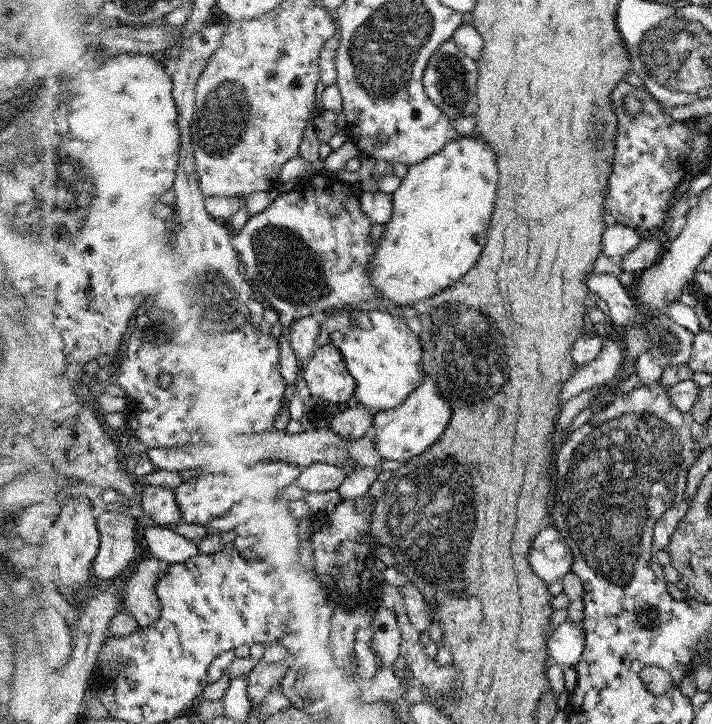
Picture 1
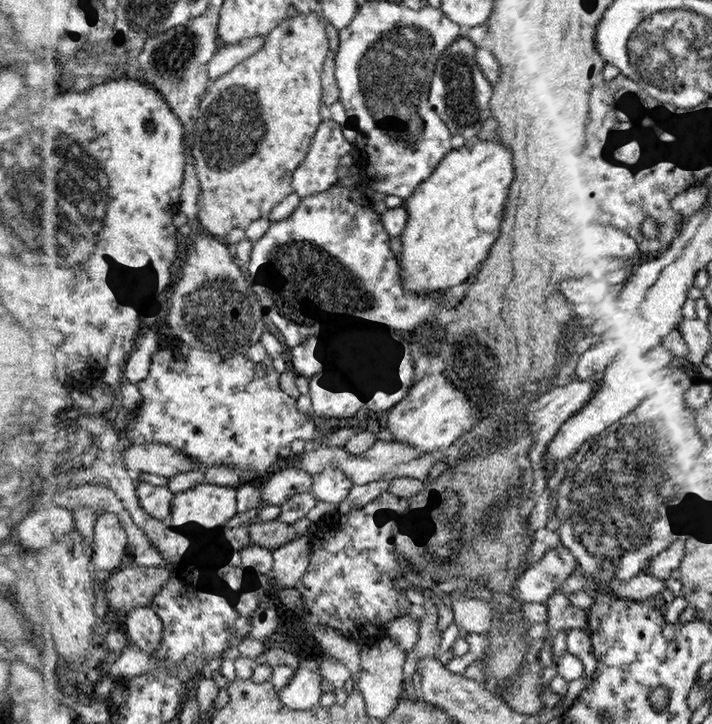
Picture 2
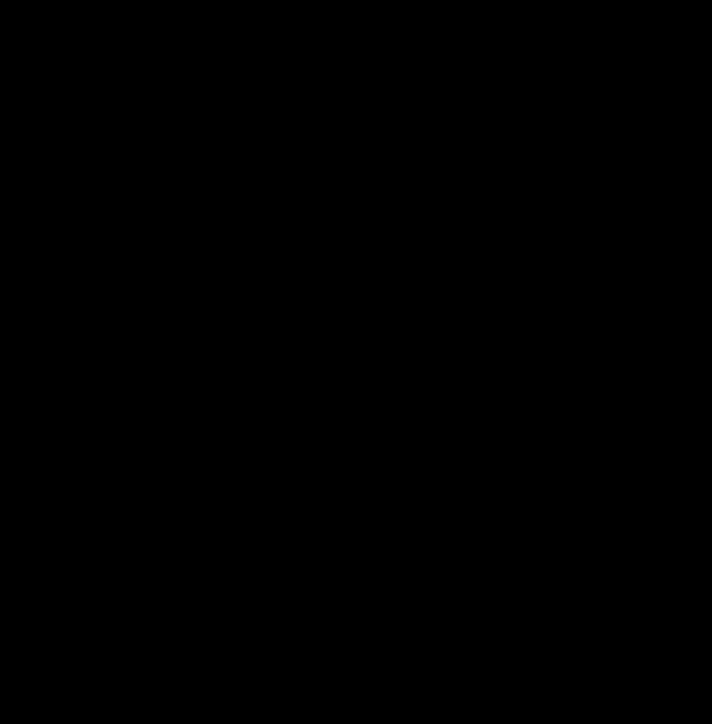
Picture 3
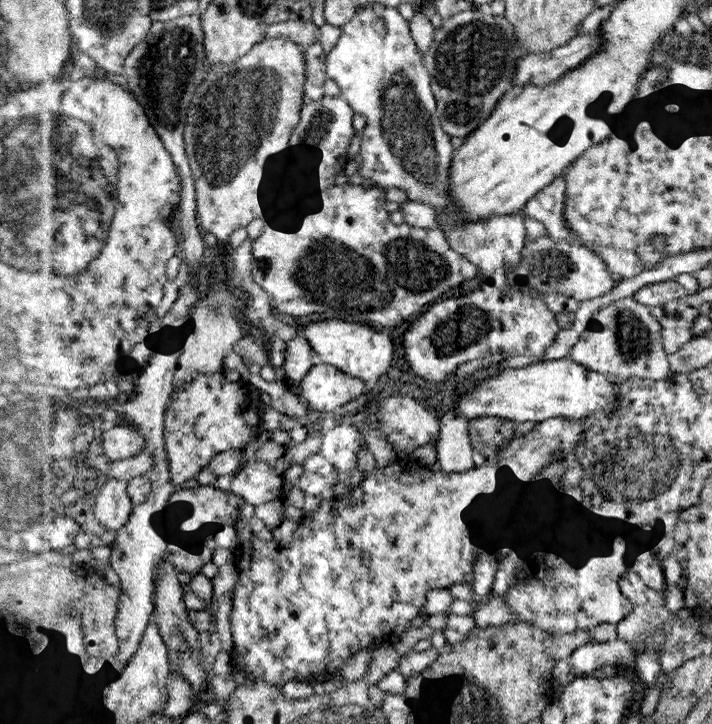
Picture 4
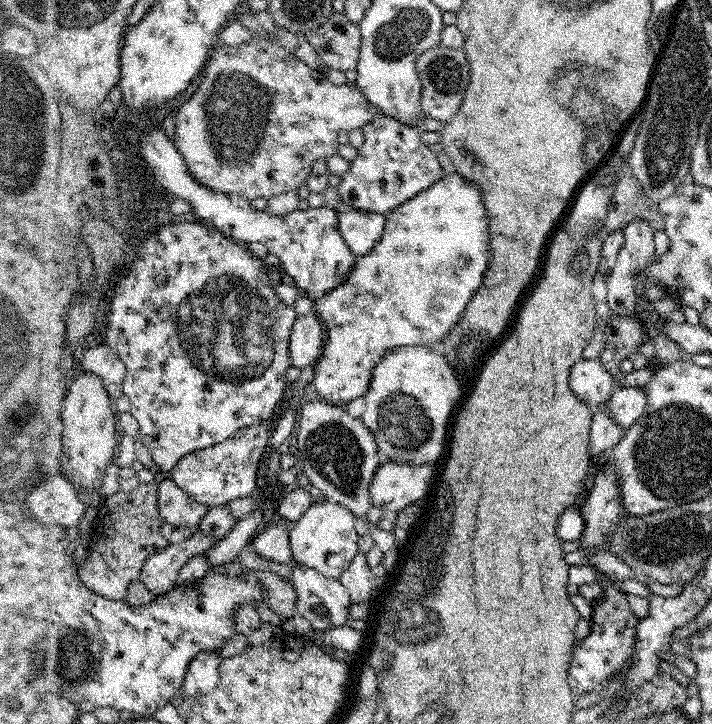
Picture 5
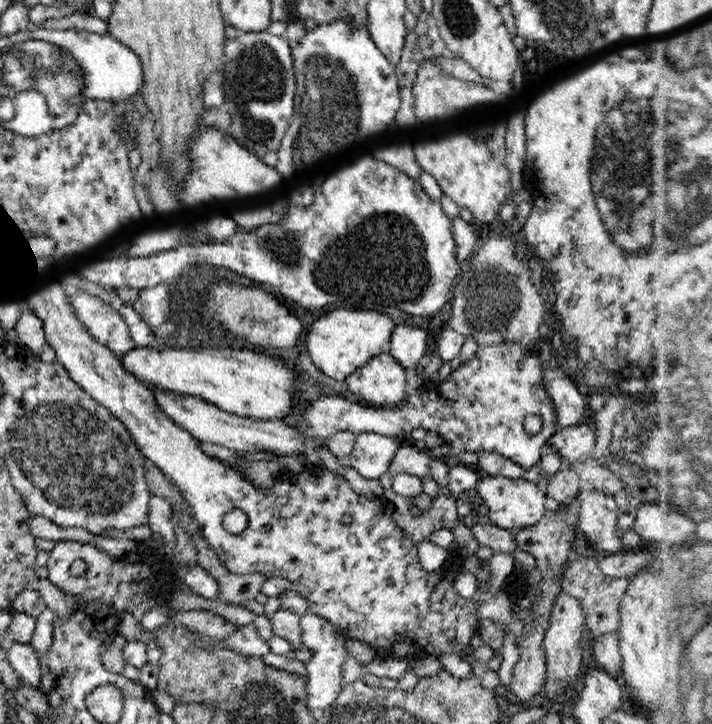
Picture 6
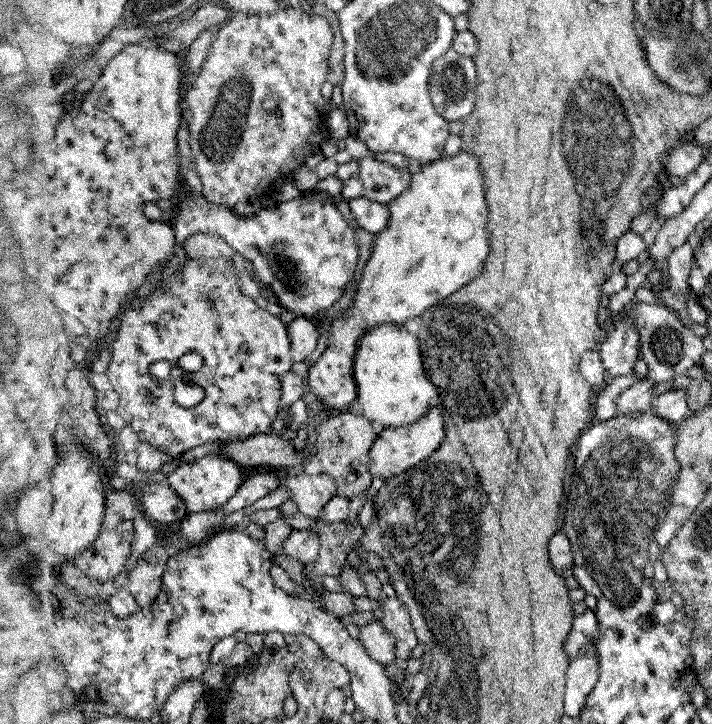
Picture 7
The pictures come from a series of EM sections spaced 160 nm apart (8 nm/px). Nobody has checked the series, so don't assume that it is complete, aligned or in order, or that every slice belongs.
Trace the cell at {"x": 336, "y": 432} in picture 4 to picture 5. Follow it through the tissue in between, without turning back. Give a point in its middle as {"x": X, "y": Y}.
{"x": 325, "y": 540}

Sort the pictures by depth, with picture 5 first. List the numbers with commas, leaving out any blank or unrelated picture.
5, 7, 1, 2, 6, 4

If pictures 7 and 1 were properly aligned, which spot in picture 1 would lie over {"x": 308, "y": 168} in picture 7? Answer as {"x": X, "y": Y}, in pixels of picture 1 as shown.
{"x": 305, "y": 162}

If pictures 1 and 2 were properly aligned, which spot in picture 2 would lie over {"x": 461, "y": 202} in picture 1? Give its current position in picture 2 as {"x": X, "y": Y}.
{"x": 467, "y": 217}

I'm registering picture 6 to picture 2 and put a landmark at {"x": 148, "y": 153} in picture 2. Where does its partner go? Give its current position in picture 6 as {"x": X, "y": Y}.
{"x": 556, "y": 119}

